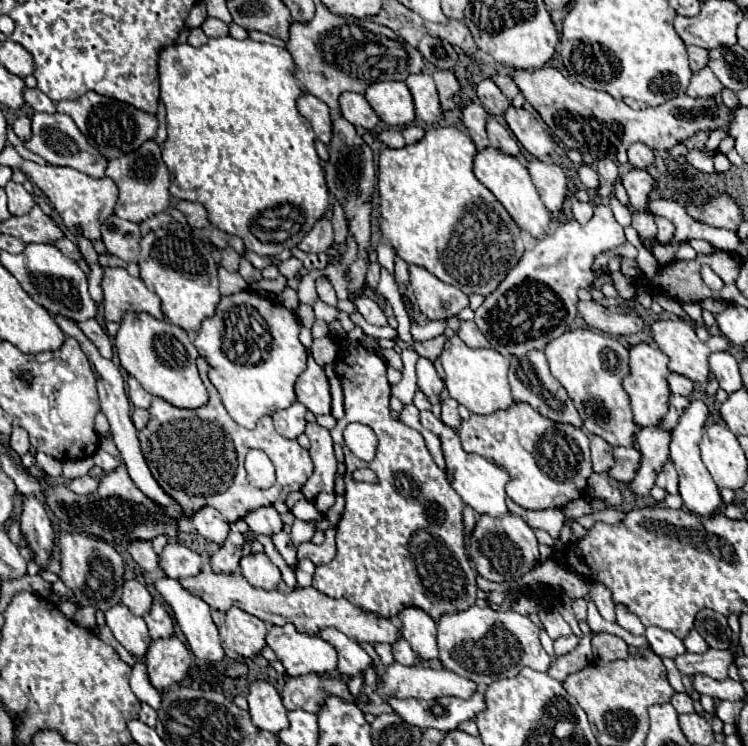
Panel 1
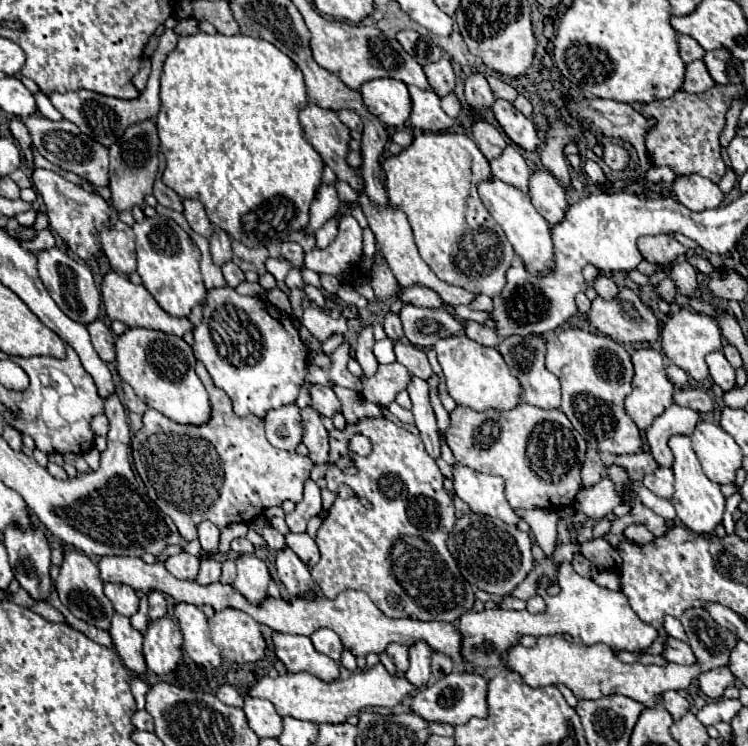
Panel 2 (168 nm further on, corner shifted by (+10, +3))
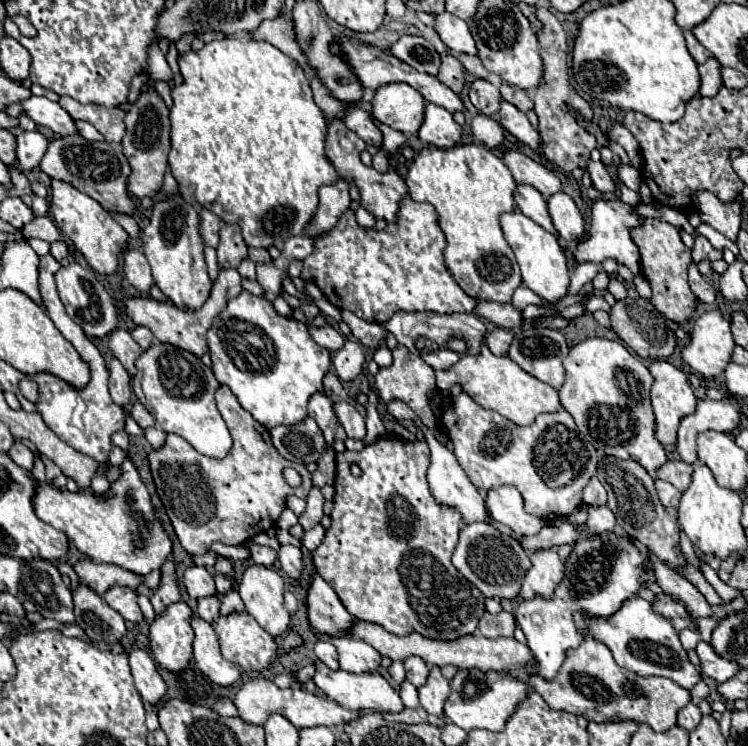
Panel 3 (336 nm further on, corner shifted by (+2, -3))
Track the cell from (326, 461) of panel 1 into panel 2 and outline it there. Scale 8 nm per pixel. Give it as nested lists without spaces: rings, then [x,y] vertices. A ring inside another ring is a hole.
[[[304,407],[302,409],[304,417],[304,445],[310,451],[310,459],[314,463],[324,463],[328,459],[328,431],[324,429],[320,421],[320,413],[314,407]]]

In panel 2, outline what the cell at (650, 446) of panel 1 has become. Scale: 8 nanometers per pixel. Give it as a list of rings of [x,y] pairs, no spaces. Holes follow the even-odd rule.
[[[670,405],[660,417],[656,417],[656,421],[646,429],[646,443],[658,465],[672,467],[674,455],[668,447],[668,439],[674,435],[690,435],[698,419],[698,411],[680,405]]]

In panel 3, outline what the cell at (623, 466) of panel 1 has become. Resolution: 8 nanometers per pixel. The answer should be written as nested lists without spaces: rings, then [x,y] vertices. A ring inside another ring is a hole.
[[[668,461],[660,469],[656,469],[654,479],[670,481],[674,487],[684,491],[690,485],[690,475],[692,475],[692,465],[684,461]]]

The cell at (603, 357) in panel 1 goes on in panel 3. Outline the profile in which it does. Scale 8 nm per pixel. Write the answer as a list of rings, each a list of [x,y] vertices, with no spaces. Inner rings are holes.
[[[586,339],[570,347],[564,359],[564,369],[566,369],[566,381],[560,389],[560,403],[574,417],[582,439],[590,441],[596,449],[604,449],[606,455],[638,461],[648,473],[656,471],[660,465],[666,463],[664,447],[654,437],[654,413],[650,407],[652,375],[638,355],[634,357],[620,341]]]

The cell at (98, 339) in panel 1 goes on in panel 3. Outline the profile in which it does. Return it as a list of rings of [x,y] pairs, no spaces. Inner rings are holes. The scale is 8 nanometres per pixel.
[[[114,329],[110,335],[108,335],[108,347],[110,347],[110,353],[120,359],[120,363],[124,365],[124,369],[130,373],[130,375],[136,375],[136,367],[134,367],[134,361],[136,357],[144,351],[132,337],[128,331],[124,329]]]

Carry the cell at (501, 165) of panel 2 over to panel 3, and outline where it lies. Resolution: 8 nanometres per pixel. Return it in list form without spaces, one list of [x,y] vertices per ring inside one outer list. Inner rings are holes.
[[[516,185],[516,191],[514,191],[514,199],[516,199],[516,205],[518,209],[528,215],[530,219],[534,219],[538,225],[542,225],[544,229],[548,229],[550,233],[556,235],[556,229],[550,221],[550,215],[548,215],[548,209],[546,209],[546,199],[540,195],[540,191],[536,191],[534,187],[528,187],[528,185]]]

